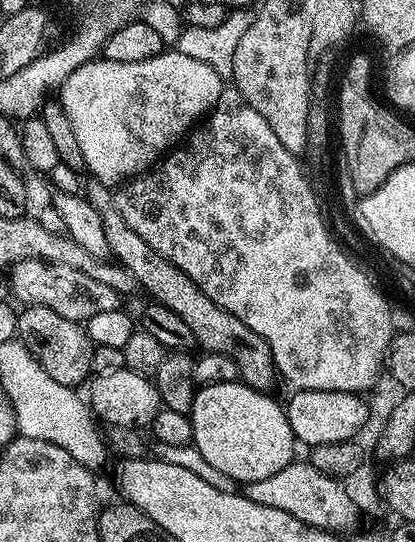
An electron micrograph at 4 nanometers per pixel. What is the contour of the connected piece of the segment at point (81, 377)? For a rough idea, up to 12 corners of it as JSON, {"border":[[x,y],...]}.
{"border":[[25,306],[17,338],[51,380],[90,381],[94,345],[82,323]]}

